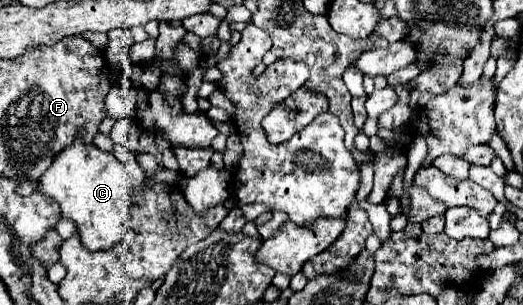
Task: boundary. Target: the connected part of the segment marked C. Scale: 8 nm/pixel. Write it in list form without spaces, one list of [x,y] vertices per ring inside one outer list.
[[[81,138],[73,146],[65,148],[49,166],[39,180],[41,192],[59,204],[63,218],[73,220],[81,242],[87,250],[111,250],[123,242],[129,230],[129,208],[131,208],[131,176],[123,164],[107,152],[97,150],[93,144],[85,146]]]

